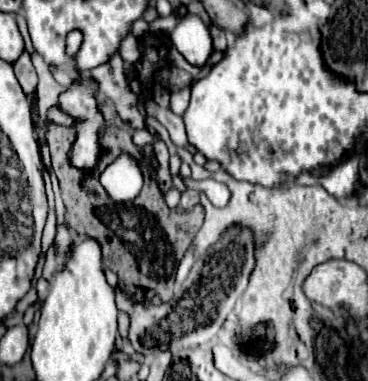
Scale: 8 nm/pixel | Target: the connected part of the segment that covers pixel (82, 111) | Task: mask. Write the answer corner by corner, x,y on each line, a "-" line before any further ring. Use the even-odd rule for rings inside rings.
78,73
78,77
72,81
72,85
60,93
58,97
58,107
62,113
70,115
74,119
74,129
76,129
76,139
72,143
72,149
70,149
70,163
72,167
76,167
82,175
90,177
100,159
102,159
102,153
106,151
100,143
100,137
102,137
102,131
106,127
106,121
104,121
104,115
102,115
102,109
100,109
100,97
98,97
98,85
92,77
84,77
82,73

